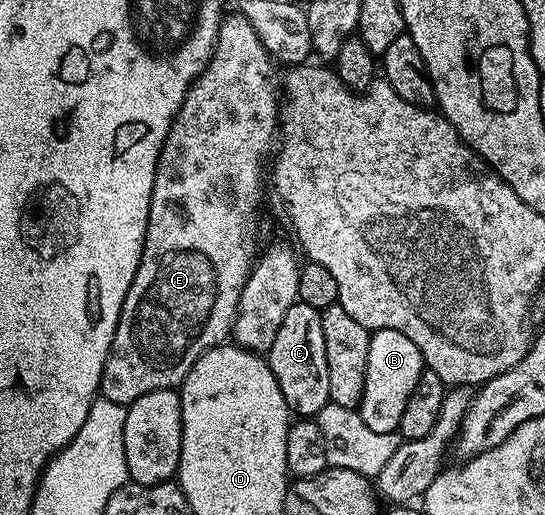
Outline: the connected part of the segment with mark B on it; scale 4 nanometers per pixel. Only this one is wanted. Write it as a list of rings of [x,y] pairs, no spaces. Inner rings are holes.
[[[375,329],[371,332],[360,406],[362,418],[368,428],[377,433],[392,433],[397,430],[400,415],[404,415],[404,403],[408,403],[408,395],[412,393],[412,387],[416,387],[423,368],[420,347],[416,347],[416,343],[408,339],[408,335],[395,329]]]

